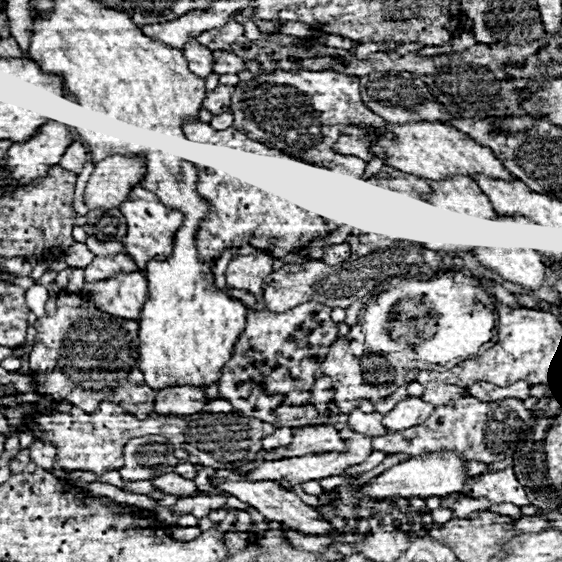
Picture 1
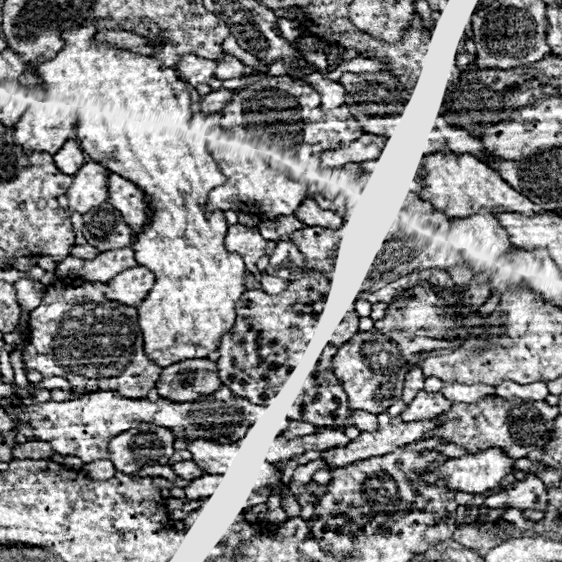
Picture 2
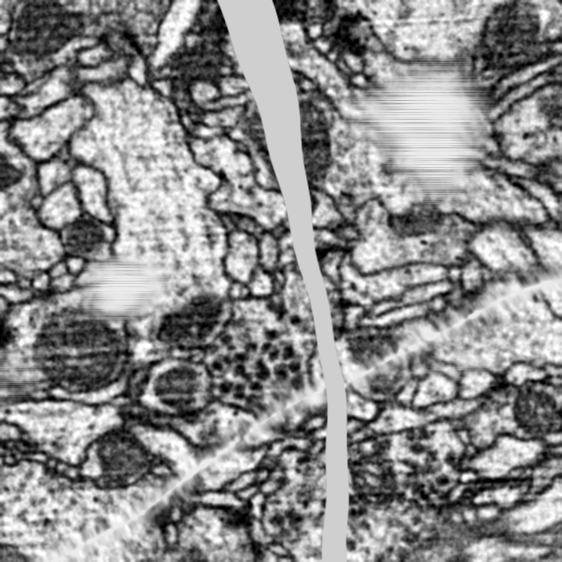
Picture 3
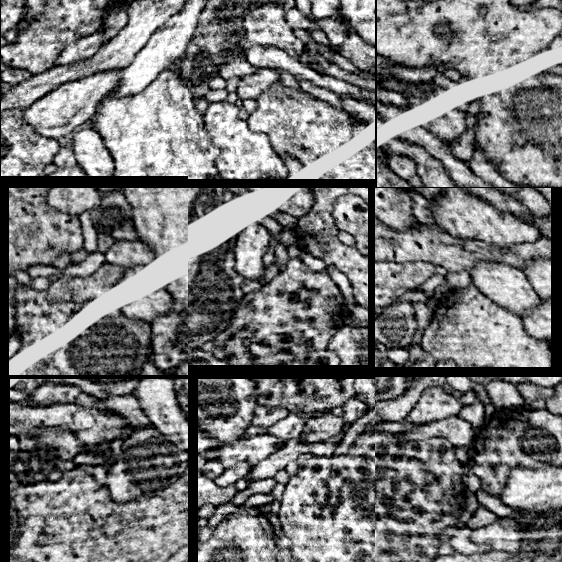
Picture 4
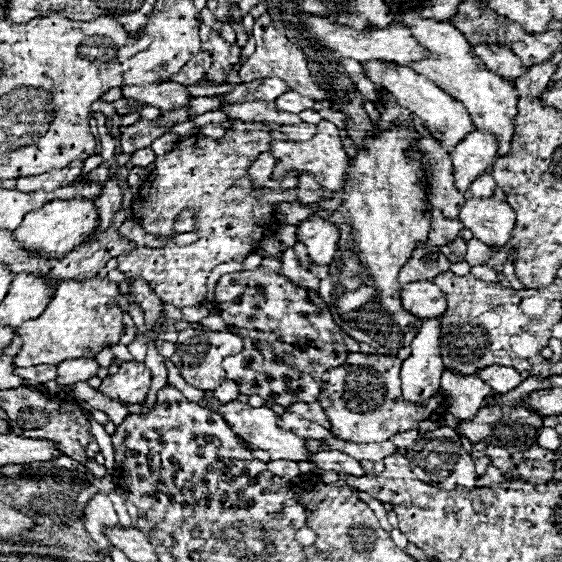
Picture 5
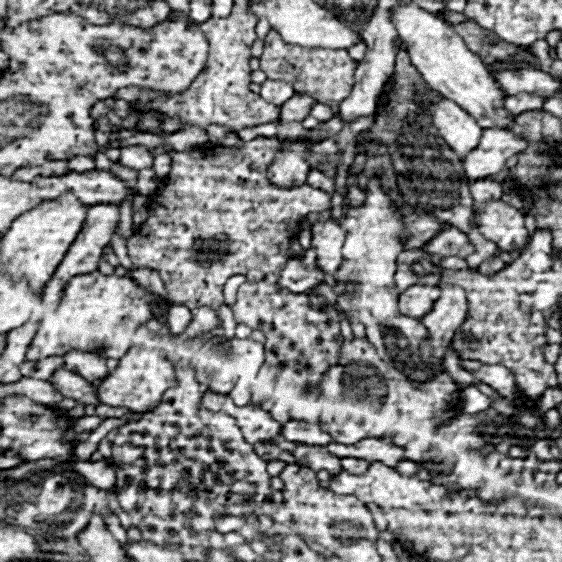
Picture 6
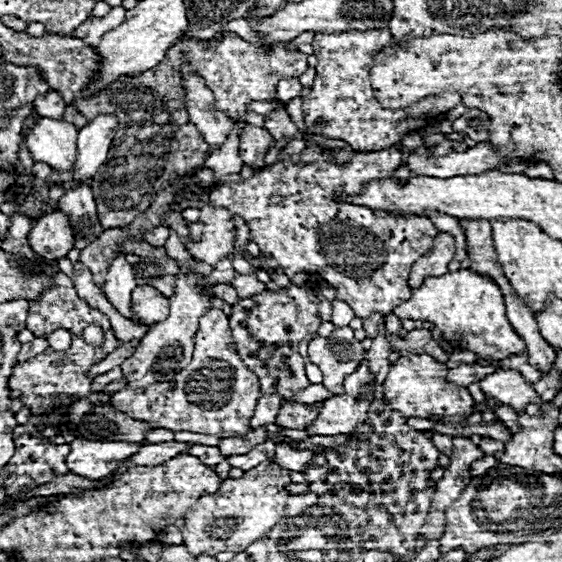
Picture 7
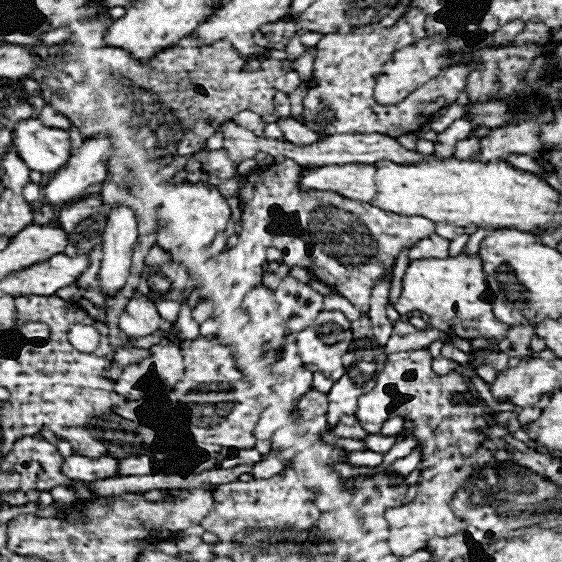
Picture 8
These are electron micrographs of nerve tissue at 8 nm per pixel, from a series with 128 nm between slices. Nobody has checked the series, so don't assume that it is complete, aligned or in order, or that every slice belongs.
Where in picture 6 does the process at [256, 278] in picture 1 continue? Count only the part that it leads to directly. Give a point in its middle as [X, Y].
[327, 237]

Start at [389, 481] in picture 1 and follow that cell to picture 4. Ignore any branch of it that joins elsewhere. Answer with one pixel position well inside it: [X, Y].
[532, 490]

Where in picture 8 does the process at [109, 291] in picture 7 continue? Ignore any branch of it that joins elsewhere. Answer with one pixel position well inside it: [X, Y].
[120, 236]

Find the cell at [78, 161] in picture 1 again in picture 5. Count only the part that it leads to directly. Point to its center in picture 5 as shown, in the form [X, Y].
[484, 186]

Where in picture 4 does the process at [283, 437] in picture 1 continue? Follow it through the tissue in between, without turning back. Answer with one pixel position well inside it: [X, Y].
[290, 428]

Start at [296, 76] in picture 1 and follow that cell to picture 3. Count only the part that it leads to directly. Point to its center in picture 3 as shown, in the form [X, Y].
[348, 160]

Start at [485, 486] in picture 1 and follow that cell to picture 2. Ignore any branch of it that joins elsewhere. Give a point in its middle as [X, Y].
[531, 495]

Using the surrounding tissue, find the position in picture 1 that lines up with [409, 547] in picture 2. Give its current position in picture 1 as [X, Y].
[388, 551]

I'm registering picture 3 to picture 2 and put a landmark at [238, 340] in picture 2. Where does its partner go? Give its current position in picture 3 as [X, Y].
[226, 346]

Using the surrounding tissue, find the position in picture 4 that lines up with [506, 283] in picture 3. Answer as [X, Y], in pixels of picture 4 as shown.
[486, 289]

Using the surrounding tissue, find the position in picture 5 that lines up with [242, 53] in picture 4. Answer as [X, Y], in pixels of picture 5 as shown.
[297, 84]

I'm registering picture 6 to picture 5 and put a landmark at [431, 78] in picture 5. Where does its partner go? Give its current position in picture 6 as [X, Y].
[437, 82]

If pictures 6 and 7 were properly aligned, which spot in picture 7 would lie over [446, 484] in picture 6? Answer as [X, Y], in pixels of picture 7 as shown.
[113, 480]

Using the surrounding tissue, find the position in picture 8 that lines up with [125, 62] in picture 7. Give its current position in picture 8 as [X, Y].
[118, 64]

